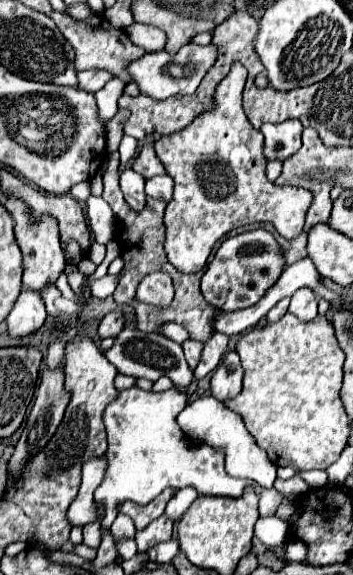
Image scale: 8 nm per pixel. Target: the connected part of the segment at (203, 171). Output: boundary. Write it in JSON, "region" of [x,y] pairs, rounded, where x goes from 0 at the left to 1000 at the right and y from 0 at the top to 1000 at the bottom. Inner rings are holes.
{"region":[[[615,181],[609,191],[564,202],[530,223],[456,237],[456,243],[439,247],[439,264],[473,303],[496,313],[496,334],[467,365],[467,442],[479,459],[490,459],[501,470],[524,477],[564,473],[620,414],[660,397],[711,386],[762,386],[802,414],[841,414],[853,407],[864,372],[887,351],[887,334],[836,323],[796,327],[751,310],[756,278],[745,271],[745,237],[734,226],[711,223],[677,181]]]}

